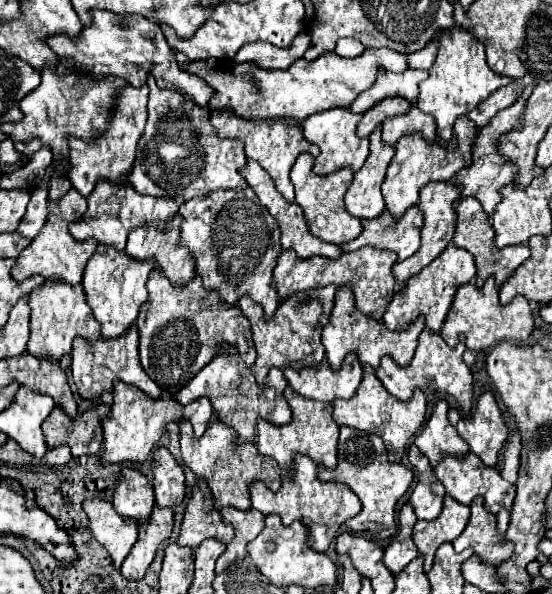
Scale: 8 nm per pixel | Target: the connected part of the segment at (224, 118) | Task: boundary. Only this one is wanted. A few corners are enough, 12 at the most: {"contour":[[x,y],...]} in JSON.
{"contour":[[212,110],[220,138],[244,140],[246,156],[294,200],[290,168],[320,148],[300,126]]}

